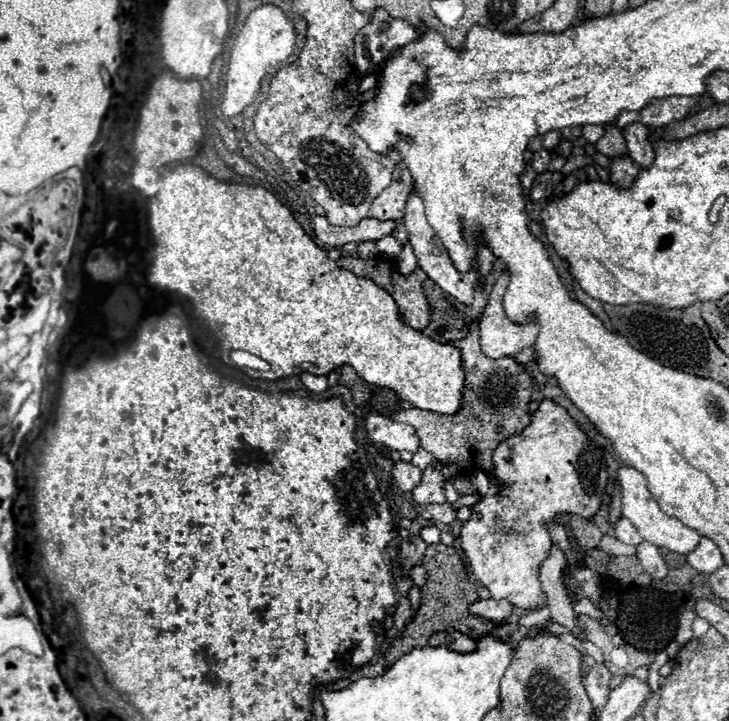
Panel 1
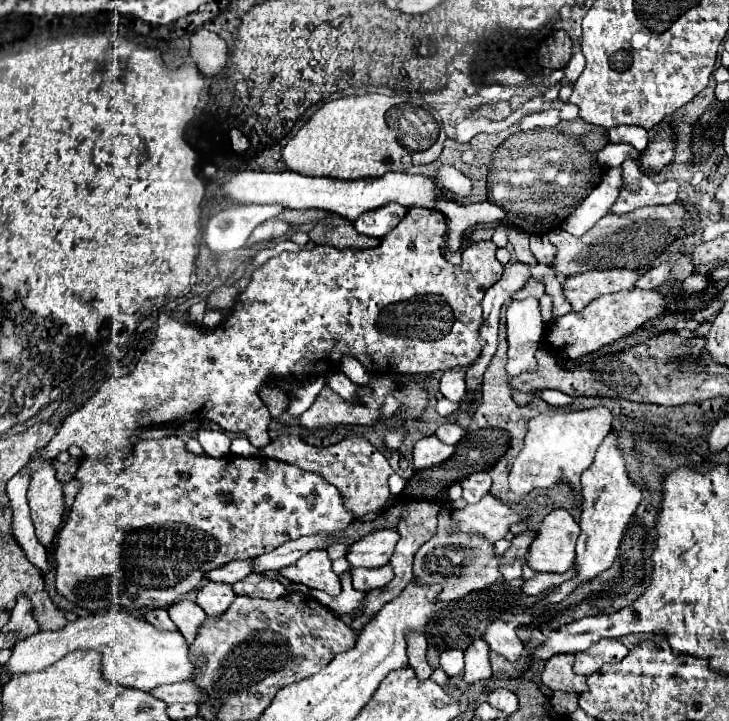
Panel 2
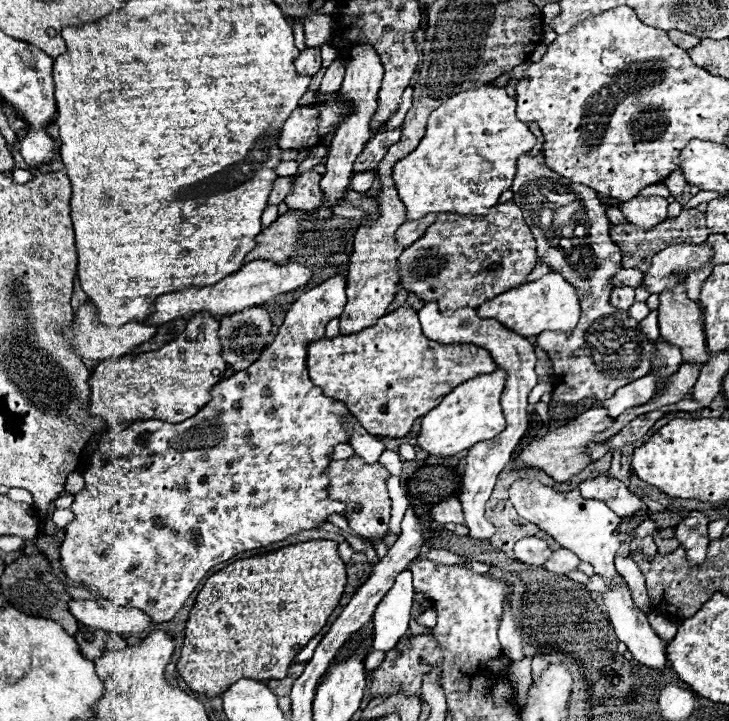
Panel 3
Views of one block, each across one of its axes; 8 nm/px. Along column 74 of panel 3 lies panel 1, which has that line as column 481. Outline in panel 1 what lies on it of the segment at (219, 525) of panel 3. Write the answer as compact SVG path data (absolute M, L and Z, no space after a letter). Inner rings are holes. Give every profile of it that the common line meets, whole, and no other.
M544 400L538 410L532 414L532 420L530 424L516 436L504 440L494 456L492 456L492 462L494 462L494 476L492 480L496 482L496 486L500 488L500 494L494 494L494 496L480 496L480 502L472 506L474 512L480 514L480 520L478 518L470 518L470 520L464 520L462 522L462 528L460 528L460 544L462 544L462 550L464 550L464 556L466 556L466 564L470 566L472 574L476 580L480 580L492 594L492 598L506 598L514 608L522 608L522 610L540 610L546 606L546 594L542 592L542 586L540 586L540 562L544 562L550 554L550 548L552 548L552 538L548 534L548 528L546 528L546 522L552 522L556 516L560 514L576 514L580 518L592 518L598 510L600 510L600 504L602 504L602 494L606 490L606 484L608 484L608 470L606 470L606 462L604 462L604 454L598 446L590 446L590 440L588 436L578 428L578 424L574 422L574 418L558 404L554 404L552 400Z

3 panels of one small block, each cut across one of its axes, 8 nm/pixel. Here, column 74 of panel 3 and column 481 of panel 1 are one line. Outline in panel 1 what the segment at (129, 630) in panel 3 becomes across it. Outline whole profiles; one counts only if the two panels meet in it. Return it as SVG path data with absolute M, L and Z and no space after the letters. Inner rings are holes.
M478 600L474 604L470 604L468 612L472 616L478 616L478 618L486 618L486 620L492 620L492 622L502 622L506 620L514 608L508 600Z

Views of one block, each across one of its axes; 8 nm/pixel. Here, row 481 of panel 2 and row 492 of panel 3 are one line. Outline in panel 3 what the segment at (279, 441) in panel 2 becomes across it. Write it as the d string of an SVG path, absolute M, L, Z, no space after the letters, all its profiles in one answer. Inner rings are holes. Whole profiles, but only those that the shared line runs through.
M354 456L352 460L334 460L328 464L328 496L332 500L340 500L346 504L344 518L348 526L364 540L376 542L382 540L388 532L388 522L390 522L390 496L386 490L386 478L388 470L380 464L364 464L362 458Z

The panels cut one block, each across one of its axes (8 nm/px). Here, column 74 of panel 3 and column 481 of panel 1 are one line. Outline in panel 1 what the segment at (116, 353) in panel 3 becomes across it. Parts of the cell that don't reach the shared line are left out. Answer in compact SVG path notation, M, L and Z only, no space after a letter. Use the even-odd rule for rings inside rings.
M500 274L490 290L490 298L480 318L480 346L488 358L504 358L520 352L526 346L534 346L538 336L538 324L516 326L502 310L502 296L508 284L508 276Z

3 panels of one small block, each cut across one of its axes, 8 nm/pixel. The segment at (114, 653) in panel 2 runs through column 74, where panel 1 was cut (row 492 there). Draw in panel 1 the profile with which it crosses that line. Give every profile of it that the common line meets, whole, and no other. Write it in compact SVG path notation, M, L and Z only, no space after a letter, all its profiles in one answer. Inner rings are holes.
M622 466L622 468L618 468L616 478L620 482L620 494L622 494L622 516L628 518L638 528L640 536L646 542L652 542L658 548L666 548L666 550L678 552L678 554L688 554L698 546L702 536L696 530L684 526L678 518L672 518L660 510L658 502L652 498L652 494L646 488L644 476L638 470L634 470L630 466Z

